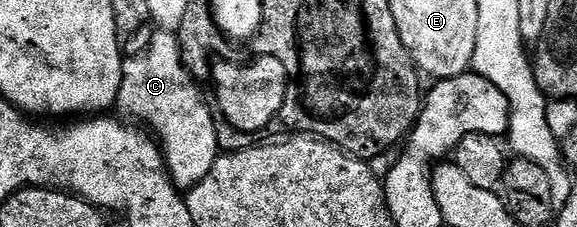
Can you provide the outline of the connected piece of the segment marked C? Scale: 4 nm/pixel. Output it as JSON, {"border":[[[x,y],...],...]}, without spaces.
{"border":[[[152,31],[147,49],[139,56],[124,59],[117,101],[118,111],[123,111],[124,117],[132,116],[127,118],[140,120],[135,122],[153,133],[175,187],[180,190],[189,190],[201,182],[201,178],[213,170],[213,162],[221,154],[218,130],[215,129],[216,117],[211,116],[212,105],[207,105],[202,90],[187,72],[190,71],[188,65],[183,63],[176,33]]]}

